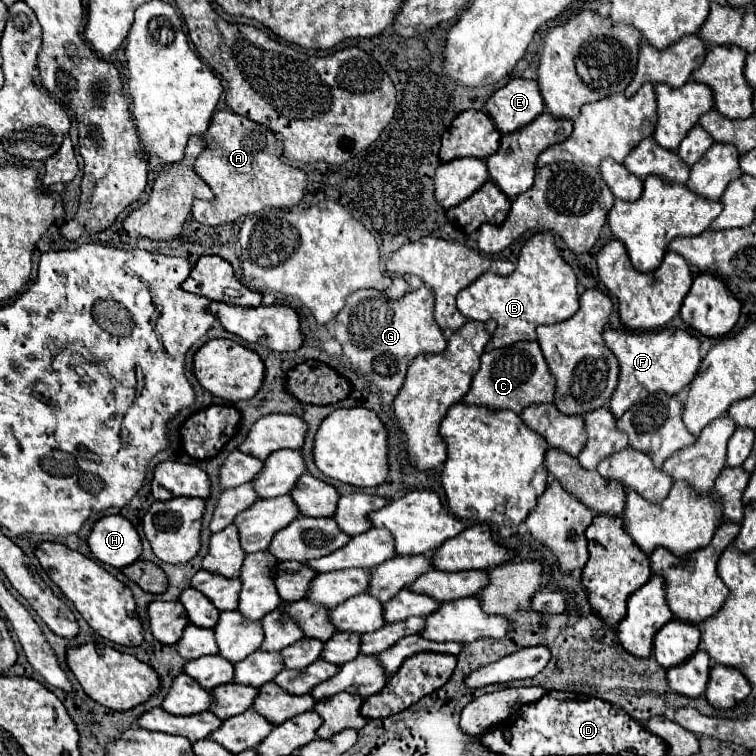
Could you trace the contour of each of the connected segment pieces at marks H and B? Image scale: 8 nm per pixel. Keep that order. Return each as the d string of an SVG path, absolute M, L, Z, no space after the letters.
M121 514L99 518L91 528L87 544L99 562L115 568L133 564L143 550L135 526Z
M549 232L535 234L533 238L527 240L519 254L519 262L513 274L495 276L487 272L457 294L457 310L467 320L497 322L497 330L493 332L487 350L505 348L521 340L537 340L535 328L539 324L563 322L571 318L577 312L577 308L579 308L577 278L571 266L563 262L555 246L555 240Z

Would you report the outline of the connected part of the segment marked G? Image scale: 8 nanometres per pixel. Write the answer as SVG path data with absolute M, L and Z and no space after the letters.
M423 288L423 294L417 294L417 290L407 292L399 300L391 300L377 290L357 290L355 294L351 294L351 298L347 298L345 308L335 318L335 340L343 346L343 356L357 370L363 370L363 374L373 380L379 392L387 392L391 396L397 396L399 388L403 386L407 366L413 362L415 356L425 352L441 354L445 350L445 336L433 320L433 292L427 288Z

